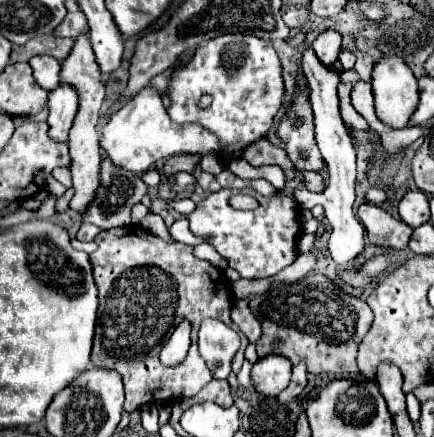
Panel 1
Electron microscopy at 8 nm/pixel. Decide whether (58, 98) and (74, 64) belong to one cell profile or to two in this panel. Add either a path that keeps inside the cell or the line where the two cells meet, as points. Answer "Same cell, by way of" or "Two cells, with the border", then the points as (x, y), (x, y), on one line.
Two cells, with the border (60, 84), (69, 84), (78, 95), (77, 114), (75, 115), (66, 143)

